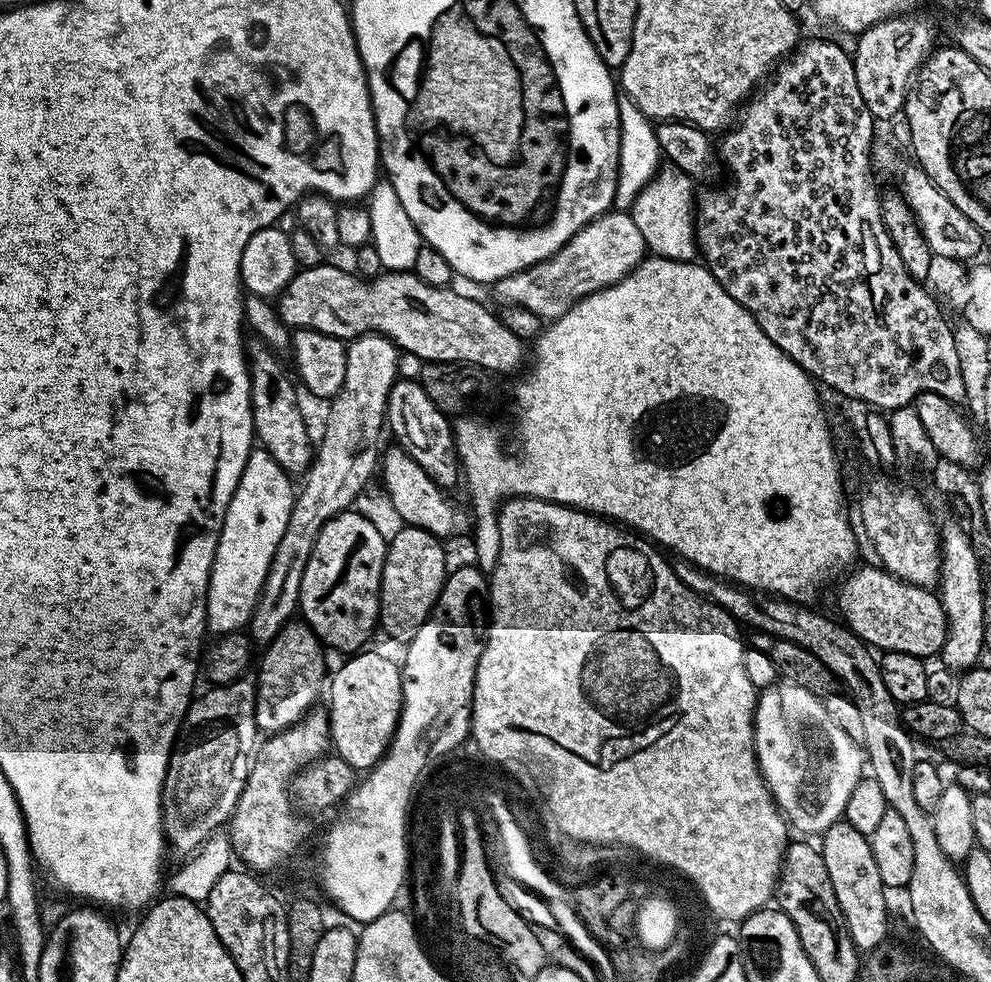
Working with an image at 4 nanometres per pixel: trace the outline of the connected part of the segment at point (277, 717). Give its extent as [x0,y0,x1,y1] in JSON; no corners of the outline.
[255,622,325,734]

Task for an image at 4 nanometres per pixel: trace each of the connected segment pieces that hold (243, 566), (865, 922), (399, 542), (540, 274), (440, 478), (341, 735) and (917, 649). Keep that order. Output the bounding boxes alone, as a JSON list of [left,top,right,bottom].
[[206,446,294,633],[818,818,888,954],[379,527,450,642],[495,210,645,322],[386,379,462,490],[326,650,404,770],[836,566,948,658]]

